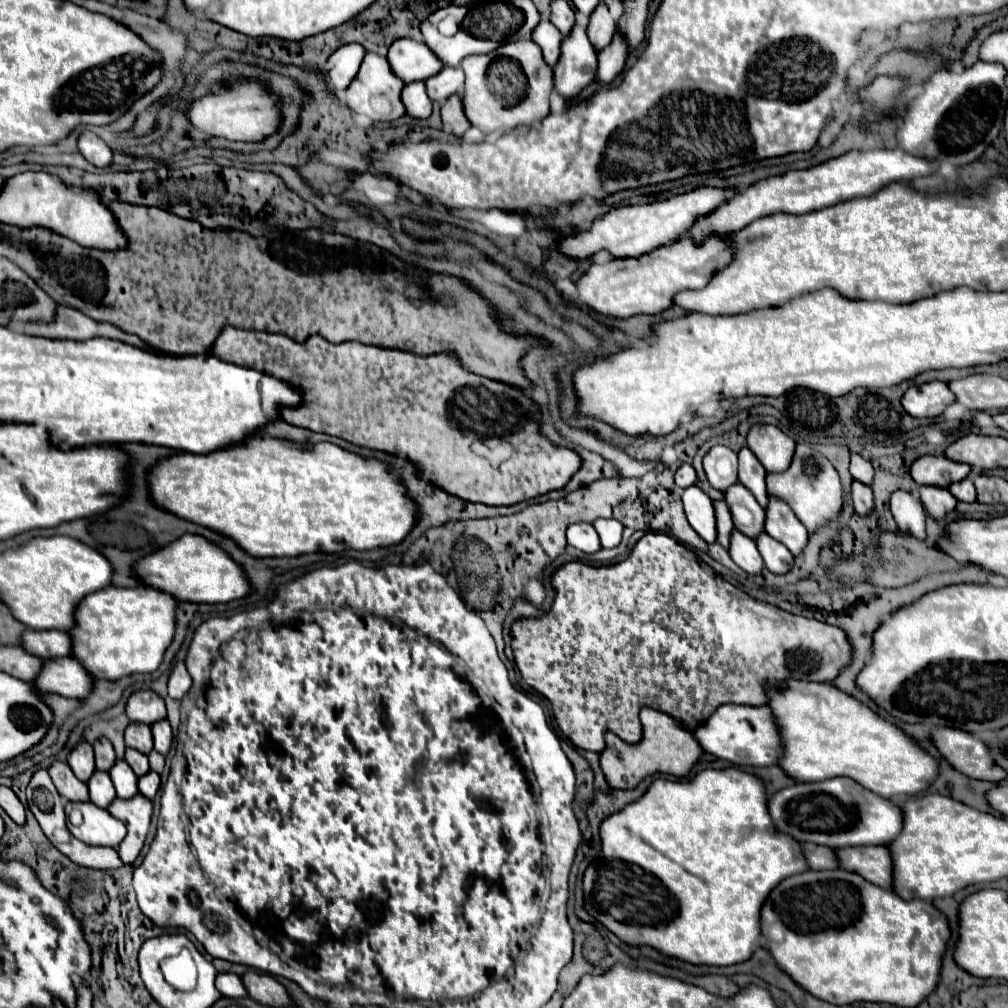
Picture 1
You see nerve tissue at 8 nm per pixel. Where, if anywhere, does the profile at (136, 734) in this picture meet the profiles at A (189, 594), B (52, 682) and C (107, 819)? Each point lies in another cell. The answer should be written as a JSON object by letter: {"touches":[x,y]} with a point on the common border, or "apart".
{"A":"apart","B":"apart","C":"apart"}

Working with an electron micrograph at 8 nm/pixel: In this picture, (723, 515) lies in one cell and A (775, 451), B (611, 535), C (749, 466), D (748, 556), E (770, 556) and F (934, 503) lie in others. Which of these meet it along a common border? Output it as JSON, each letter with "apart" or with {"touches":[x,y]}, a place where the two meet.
{"A":"apart","B":"apart","C":"apart","D":{"touches":[730,538]},"E":"apart","F":"apart"}

